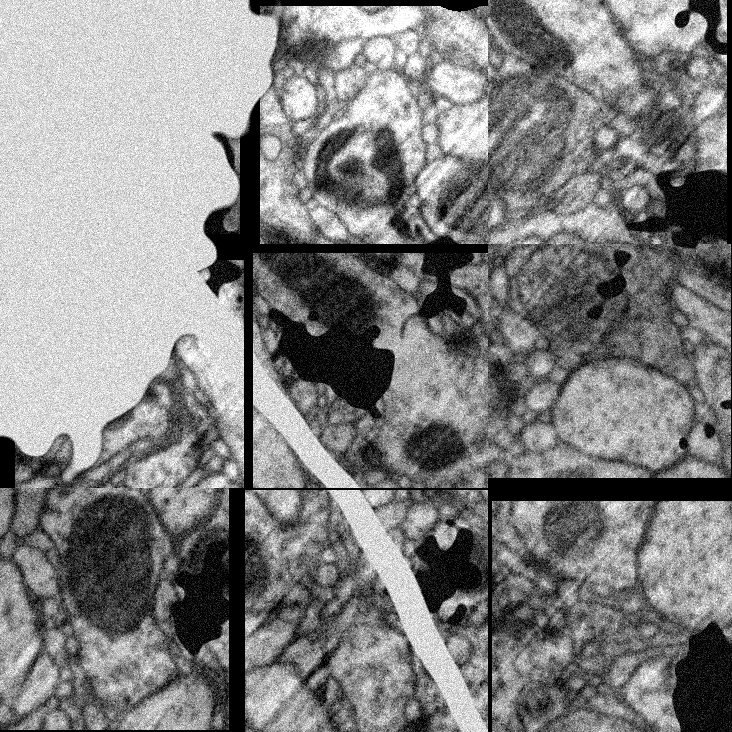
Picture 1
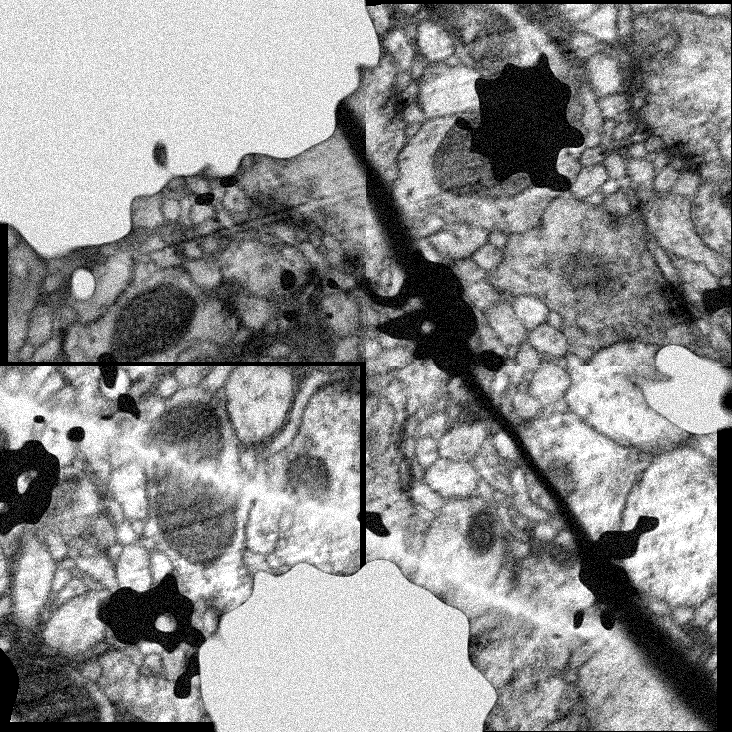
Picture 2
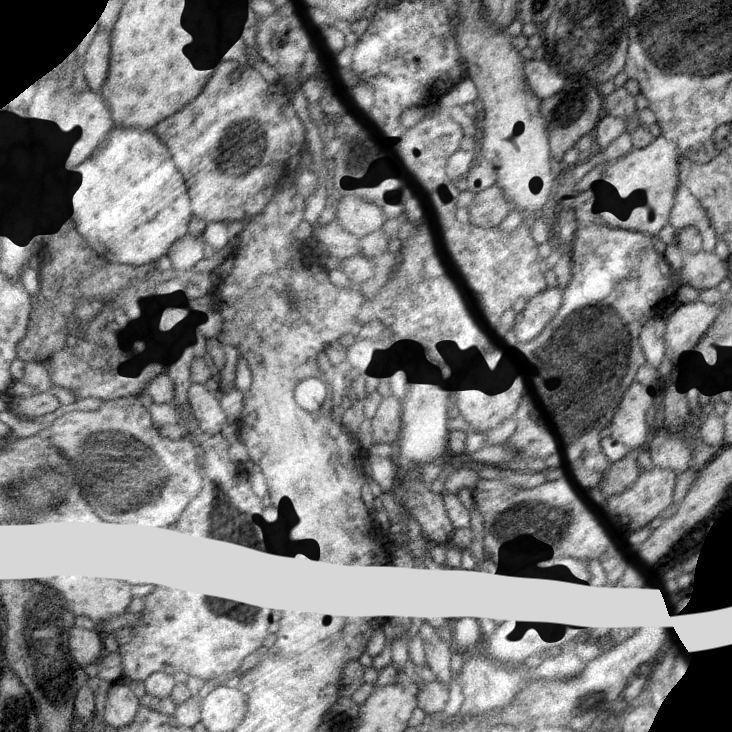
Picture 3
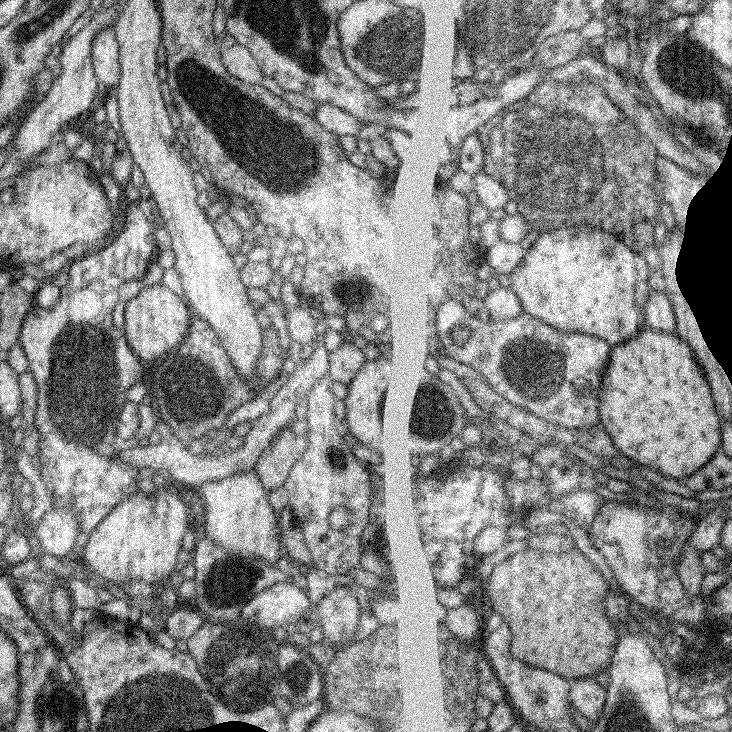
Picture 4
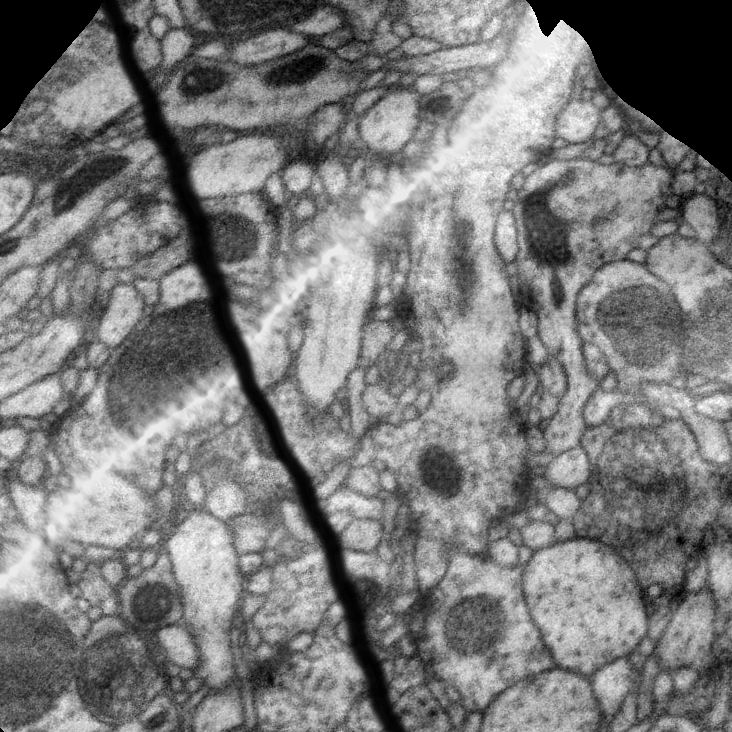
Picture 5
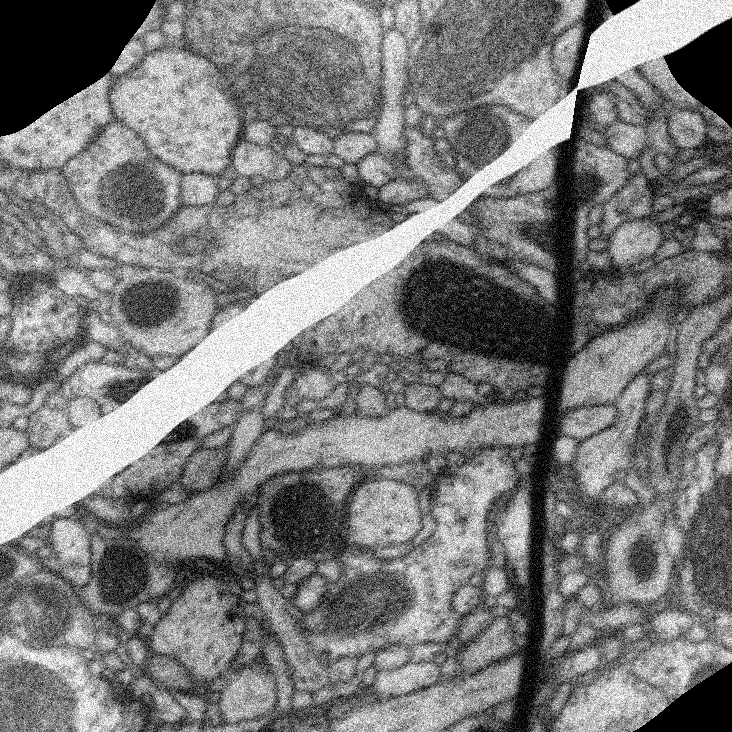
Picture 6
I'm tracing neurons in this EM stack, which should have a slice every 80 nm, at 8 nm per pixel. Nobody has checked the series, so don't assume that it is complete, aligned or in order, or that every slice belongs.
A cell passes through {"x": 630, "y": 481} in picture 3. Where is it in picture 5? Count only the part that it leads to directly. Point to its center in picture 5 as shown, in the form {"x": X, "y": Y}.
{"x": 156, "y": 265}

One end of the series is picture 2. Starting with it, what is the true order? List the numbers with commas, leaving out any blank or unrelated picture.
2, 3, 5, 1, 4, 6

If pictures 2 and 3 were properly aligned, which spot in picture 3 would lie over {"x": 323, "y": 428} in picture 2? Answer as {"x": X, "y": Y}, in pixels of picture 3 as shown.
{"x": 458, "y": 327}

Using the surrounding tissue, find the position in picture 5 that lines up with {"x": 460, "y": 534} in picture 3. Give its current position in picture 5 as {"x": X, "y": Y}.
{"x": 293, "y": 236}

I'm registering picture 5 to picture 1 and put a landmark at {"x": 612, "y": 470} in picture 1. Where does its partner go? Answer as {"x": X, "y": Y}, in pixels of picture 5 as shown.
{"x": 529, "y": 633}

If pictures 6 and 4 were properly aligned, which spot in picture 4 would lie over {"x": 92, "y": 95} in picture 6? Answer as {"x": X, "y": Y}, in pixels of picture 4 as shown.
{"x": 641, "y": 350}

